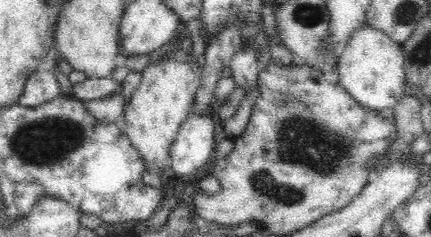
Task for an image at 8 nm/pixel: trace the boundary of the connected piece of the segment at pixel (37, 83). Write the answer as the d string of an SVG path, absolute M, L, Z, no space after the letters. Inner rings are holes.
M35 70L27 79L17 98L20 106L35 107L61 94L59 82L53 70Z

